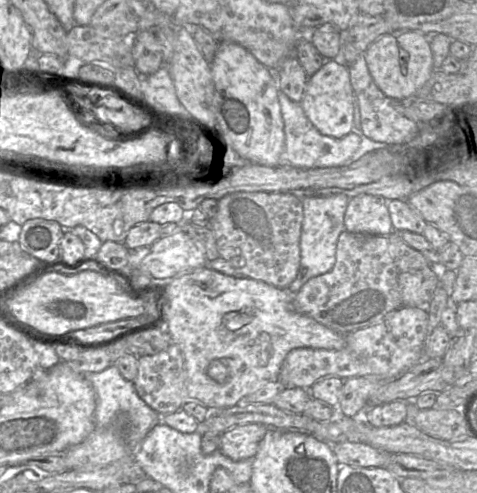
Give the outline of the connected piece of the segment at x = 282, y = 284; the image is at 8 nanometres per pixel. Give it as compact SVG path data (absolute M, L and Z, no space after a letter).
M234 192L225 195L218 200L218 210L215 216L209 219L209 227L211 228L215 240L219 257L227 261L238 274L243 275L254 280L262 281L277 288L287 289L287 287L294 281L297 276L300 266L300 236L303 222L303 208L301 198L291 193L281 192Z

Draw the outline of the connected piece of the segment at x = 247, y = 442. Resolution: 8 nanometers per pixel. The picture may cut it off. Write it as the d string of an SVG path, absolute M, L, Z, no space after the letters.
M258 423L233 427L220 435L218 450L233 461L253 459L267 431L268 427Z

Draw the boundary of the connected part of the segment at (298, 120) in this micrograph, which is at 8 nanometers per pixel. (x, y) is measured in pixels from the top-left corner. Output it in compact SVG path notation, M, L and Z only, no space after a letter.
M279 89L278 100L284 122L284 162L297 168L309 169L344 166L359 159L361 138L358 134L350 132L342 138L323 135L307 118L300 103L292 101Z

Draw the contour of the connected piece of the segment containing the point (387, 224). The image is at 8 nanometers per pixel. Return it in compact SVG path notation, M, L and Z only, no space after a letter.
M361 194L349 199L344 225L353 234L390 235L394 229L387 200L379 196Z

